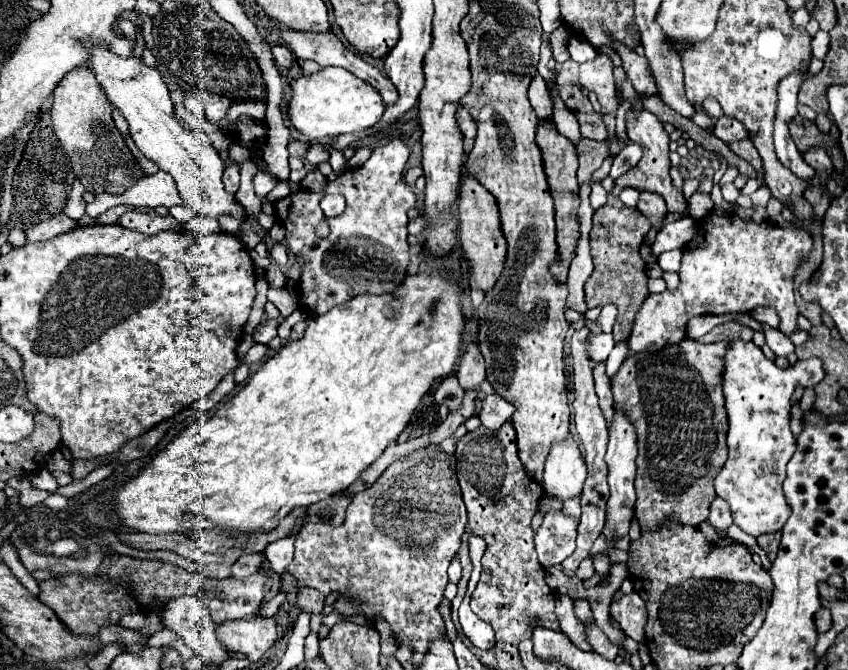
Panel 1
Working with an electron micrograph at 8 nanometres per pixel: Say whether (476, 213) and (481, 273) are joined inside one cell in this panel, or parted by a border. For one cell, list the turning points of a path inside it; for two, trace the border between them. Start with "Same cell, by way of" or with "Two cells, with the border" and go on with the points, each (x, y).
Same cell, by way of (485, 242)

